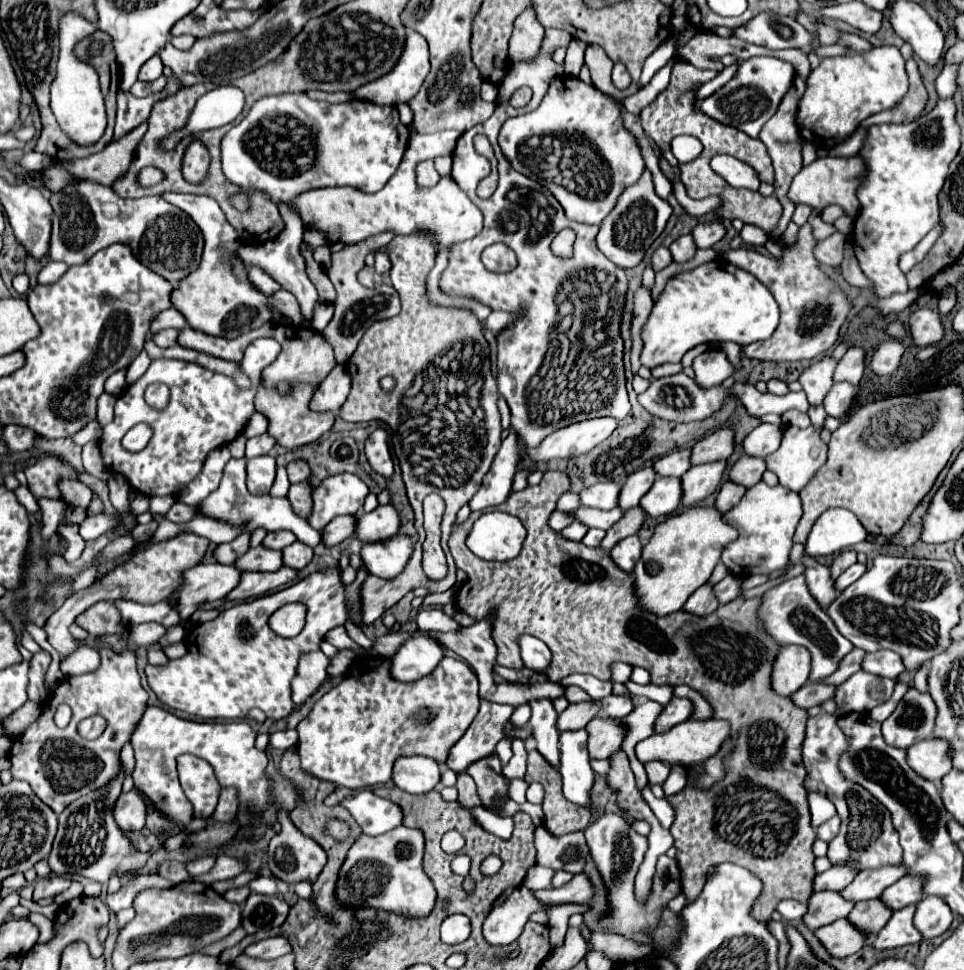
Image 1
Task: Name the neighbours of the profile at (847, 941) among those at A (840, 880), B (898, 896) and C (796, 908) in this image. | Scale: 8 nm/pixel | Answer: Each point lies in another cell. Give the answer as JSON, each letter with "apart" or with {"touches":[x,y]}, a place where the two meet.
{"A":"apart","B":"apart","C":"apart"}

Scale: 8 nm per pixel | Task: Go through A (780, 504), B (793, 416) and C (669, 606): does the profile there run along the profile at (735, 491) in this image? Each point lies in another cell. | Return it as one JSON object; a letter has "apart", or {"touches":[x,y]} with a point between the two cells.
{"A":{"touches":[737,503]},"B":"apart","C":{"touches":[717,510]}}

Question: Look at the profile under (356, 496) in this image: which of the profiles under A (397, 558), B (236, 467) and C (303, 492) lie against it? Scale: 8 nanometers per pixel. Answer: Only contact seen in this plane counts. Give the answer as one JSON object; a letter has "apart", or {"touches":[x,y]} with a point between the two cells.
{"A":"apart","B":{"touches":[311,525]},"C":{"touches":[311,503]}}

